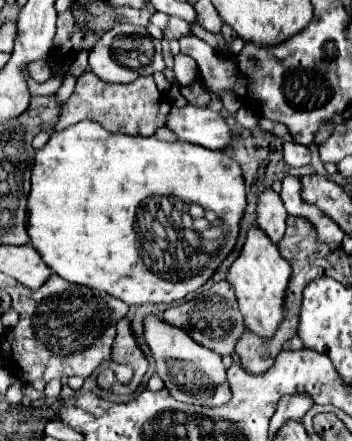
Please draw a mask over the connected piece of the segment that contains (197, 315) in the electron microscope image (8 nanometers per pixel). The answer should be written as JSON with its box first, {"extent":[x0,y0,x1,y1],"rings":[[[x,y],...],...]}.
{"extent":[164,281,244,355],"rings":[[[218,281],[214,283],[206,297],[198,301],[186,301],[182,305],[174,305],[164,311],[164,321],[170,325],[176,325],[184,329],[196,343],[220,353],[220,355],[230,355],[234,351],[234,345],[238,337],[244,333],[244,321],[242,313],[238,309],[238,301],[234,297],[234,291],[228,281]]]}

